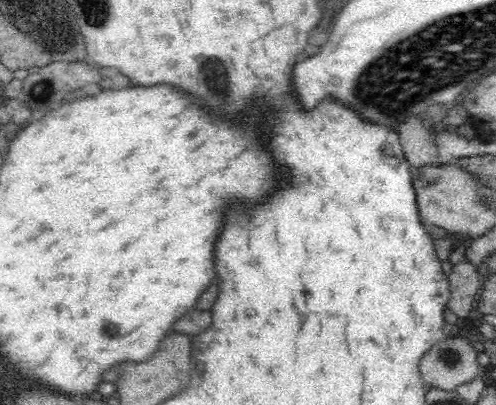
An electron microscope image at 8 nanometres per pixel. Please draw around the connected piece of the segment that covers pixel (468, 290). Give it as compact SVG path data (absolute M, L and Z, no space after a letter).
M464 258L459 264L452 266L452 273L447 278L450 297L446 308L454 312L459 320L468 318L474 296L480 287L476 267Z

